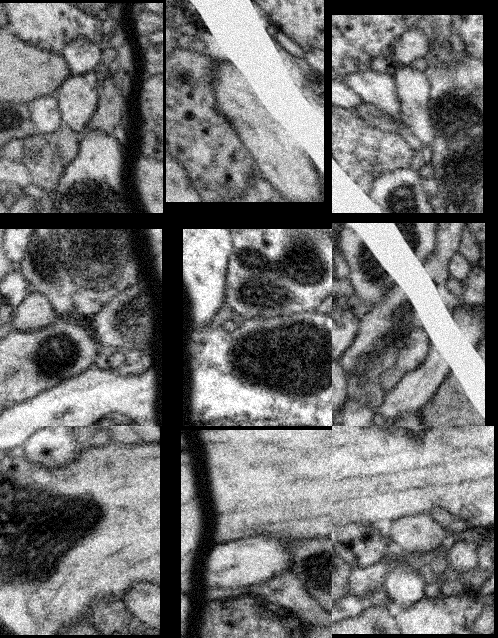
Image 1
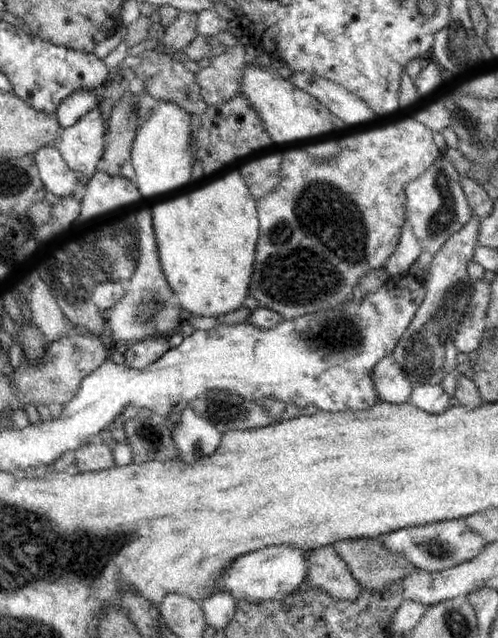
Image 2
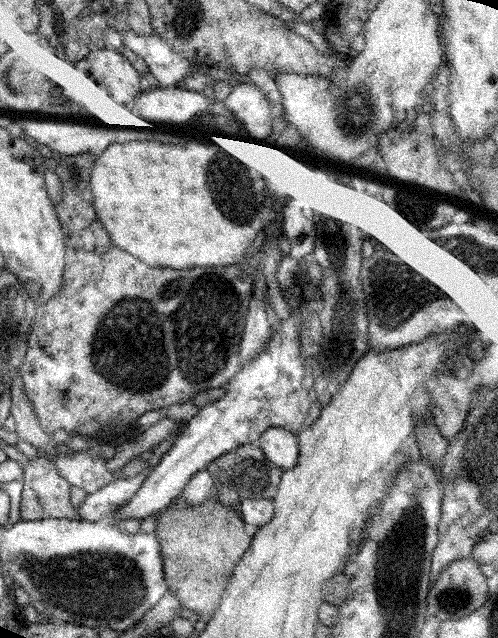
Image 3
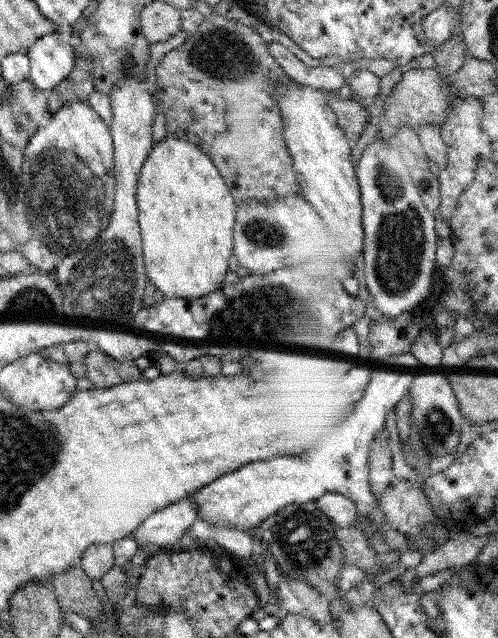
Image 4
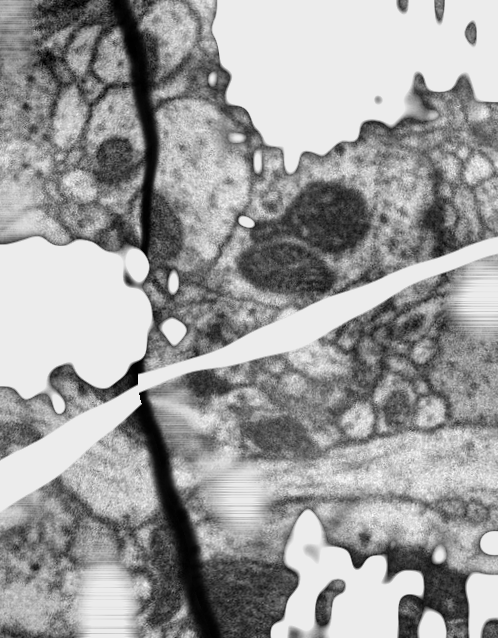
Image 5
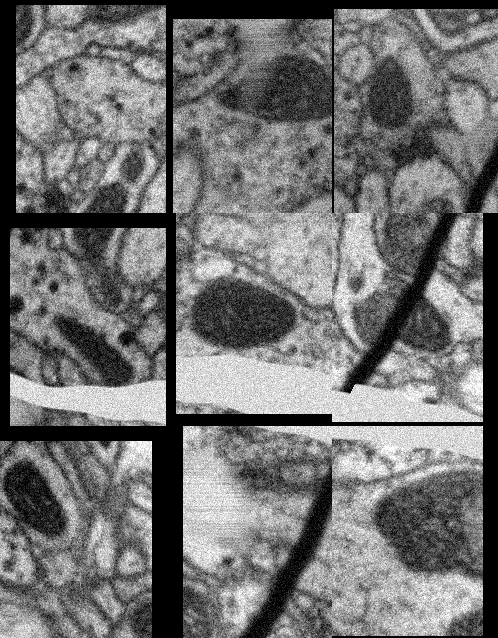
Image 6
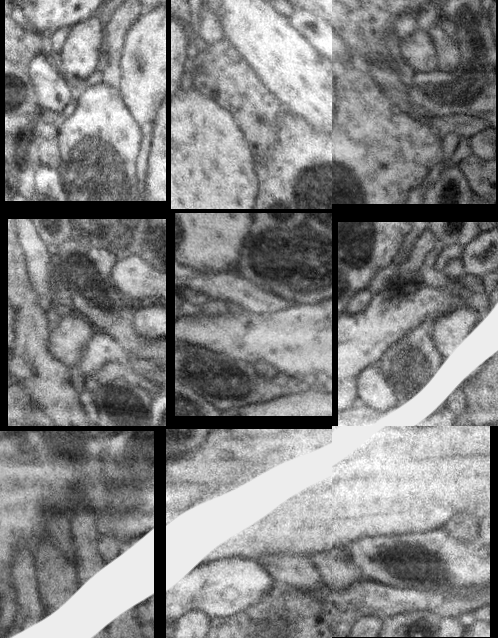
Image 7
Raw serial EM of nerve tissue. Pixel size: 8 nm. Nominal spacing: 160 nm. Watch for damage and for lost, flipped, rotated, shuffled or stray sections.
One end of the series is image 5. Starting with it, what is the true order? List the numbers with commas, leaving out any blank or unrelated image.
5, 3, 7, 2, 1, 4, 6

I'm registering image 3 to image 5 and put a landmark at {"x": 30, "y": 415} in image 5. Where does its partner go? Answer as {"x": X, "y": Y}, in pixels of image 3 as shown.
{"x": 483, "y": 157}

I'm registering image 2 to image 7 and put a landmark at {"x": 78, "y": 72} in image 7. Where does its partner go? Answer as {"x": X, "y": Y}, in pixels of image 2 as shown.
{"x": 86, "y": 156}

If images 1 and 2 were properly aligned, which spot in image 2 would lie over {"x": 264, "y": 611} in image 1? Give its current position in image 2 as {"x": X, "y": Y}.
{"x": 326, "y": 611}

